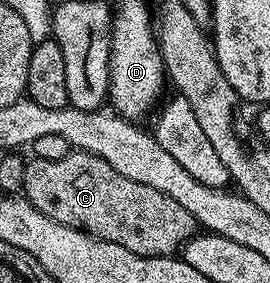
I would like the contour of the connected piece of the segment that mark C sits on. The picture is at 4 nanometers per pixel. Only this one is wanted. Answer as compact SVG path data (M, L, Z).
M71 151L59 161L31 160L25 166L22 188L26 200L48 215L48 219L81 229L91 237L120 243L120 247L136 255L169 257L177 254L196 232L194 216L175 199L155 187L125 178L94 154Z

